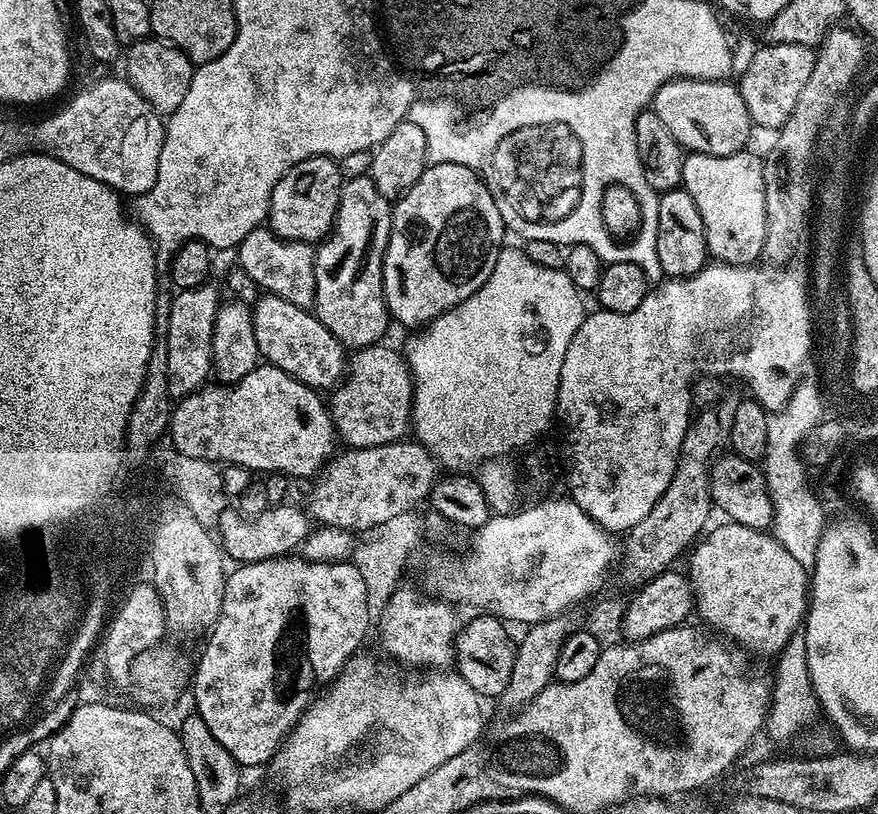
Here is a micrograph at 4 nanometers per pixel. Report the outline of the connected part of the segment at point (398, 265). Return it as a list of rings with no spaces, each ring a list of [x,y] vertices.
[[[429,163],[422,178],[410,186],[405,196],[395,201],[392,210],[392,229],[384,255],[382,282],[388,315],[393,321],[411,330],[420,330],[438,319],[443,312],[466,302],[490,278],[500,249],[505,247],[506,229],[498,214],[497,197],[484,184],[473,168],[461,164]]]

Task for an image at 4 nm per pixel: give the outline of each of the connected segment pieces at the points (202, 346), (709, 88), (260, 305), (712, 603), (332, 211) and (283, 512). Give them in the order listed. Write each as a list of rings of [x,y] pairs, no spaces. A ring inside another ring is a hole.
[[[205,282],[199,288],[186,288],[175,293],[168,319],[168,384],[173,397],[183,398],[209,383],[212,369],[211,338],[215,316],[222,297]]]
[[[671,80],[656,92],[650,108],[662,118],[666,130],[674,134],[680,147],[689,153],[729,156],[743,152],[754,133],[750,110],[742,102],[740,89],[728,80]]]
[[[264,294],[252,308],[252,318],[258,350],[267,363],[278,366],[278,370],[286,370],[286,374],[290,374],[295,380],[317,390],[335,389],[344,379],[346,349],[309,309],[299,308],[294,306],[294,302]]]
[[[735,522],[723,523],[716,529],[713,527],[691,549],[687,557],[689,560],[686,575],[692,581],[695,611],[698,616],[700,612],[701,618],[706,623],[713,624],[713,626],[708,626],[715,629],[721,637],[731,640],[734,644],[739,644],[745,652],[749,654],[757,652],[760,656],[775,657],[806,619],[810,599],[810,572],[804,569],[785,546],[780,545],[767,531],[742,526]]]
[[[315,156],[298,162],[274,186],[267,223],[283,240],[304,240],[315,245],[331,233],[336,223],[341,183],[340,166],[333,157]]]
[[[285,502],[273,504],[264,513],[258,514],[255,519],[249,519],[235,507],[228,506],[220,515],[218,543],[229,561],[236,560],[232,562],[240,564],[274,560],[278,556],[295,553],[314,528],[309,513],[305,509],[304,512],[300,508],[295,508],[291,502]]]

